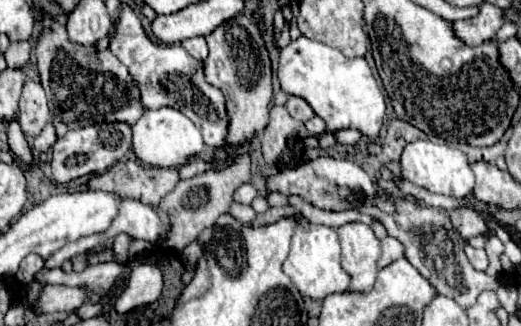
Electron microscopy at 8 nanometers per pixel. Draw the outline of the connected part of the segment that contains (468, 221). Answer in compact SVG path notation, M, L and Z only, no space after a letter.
M466 207L452 211L452 225L460 233L462 239L470 239L470 237L488 233L488 227L486 227L486 221L482 219L482 215L476 213L474 209L466 209Z

